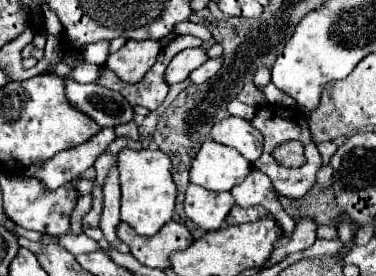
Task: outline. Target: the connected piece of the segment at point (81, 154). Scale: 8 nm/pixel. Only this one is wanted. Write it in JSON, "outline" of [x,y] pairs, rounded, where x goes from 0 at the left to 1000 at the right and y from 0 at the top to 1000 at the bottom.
{"outline":[[[271,464],[255,493],[245,493],[229,522],[213,522],[197,543],[154,551],[144,572],[122,580],[122,594],[96,623],[96,645],[117,659],[128,688],[149,688],[176,659],[213,638],[239,594],[287,536],[287,522],[309,500],[303,464]]]}

